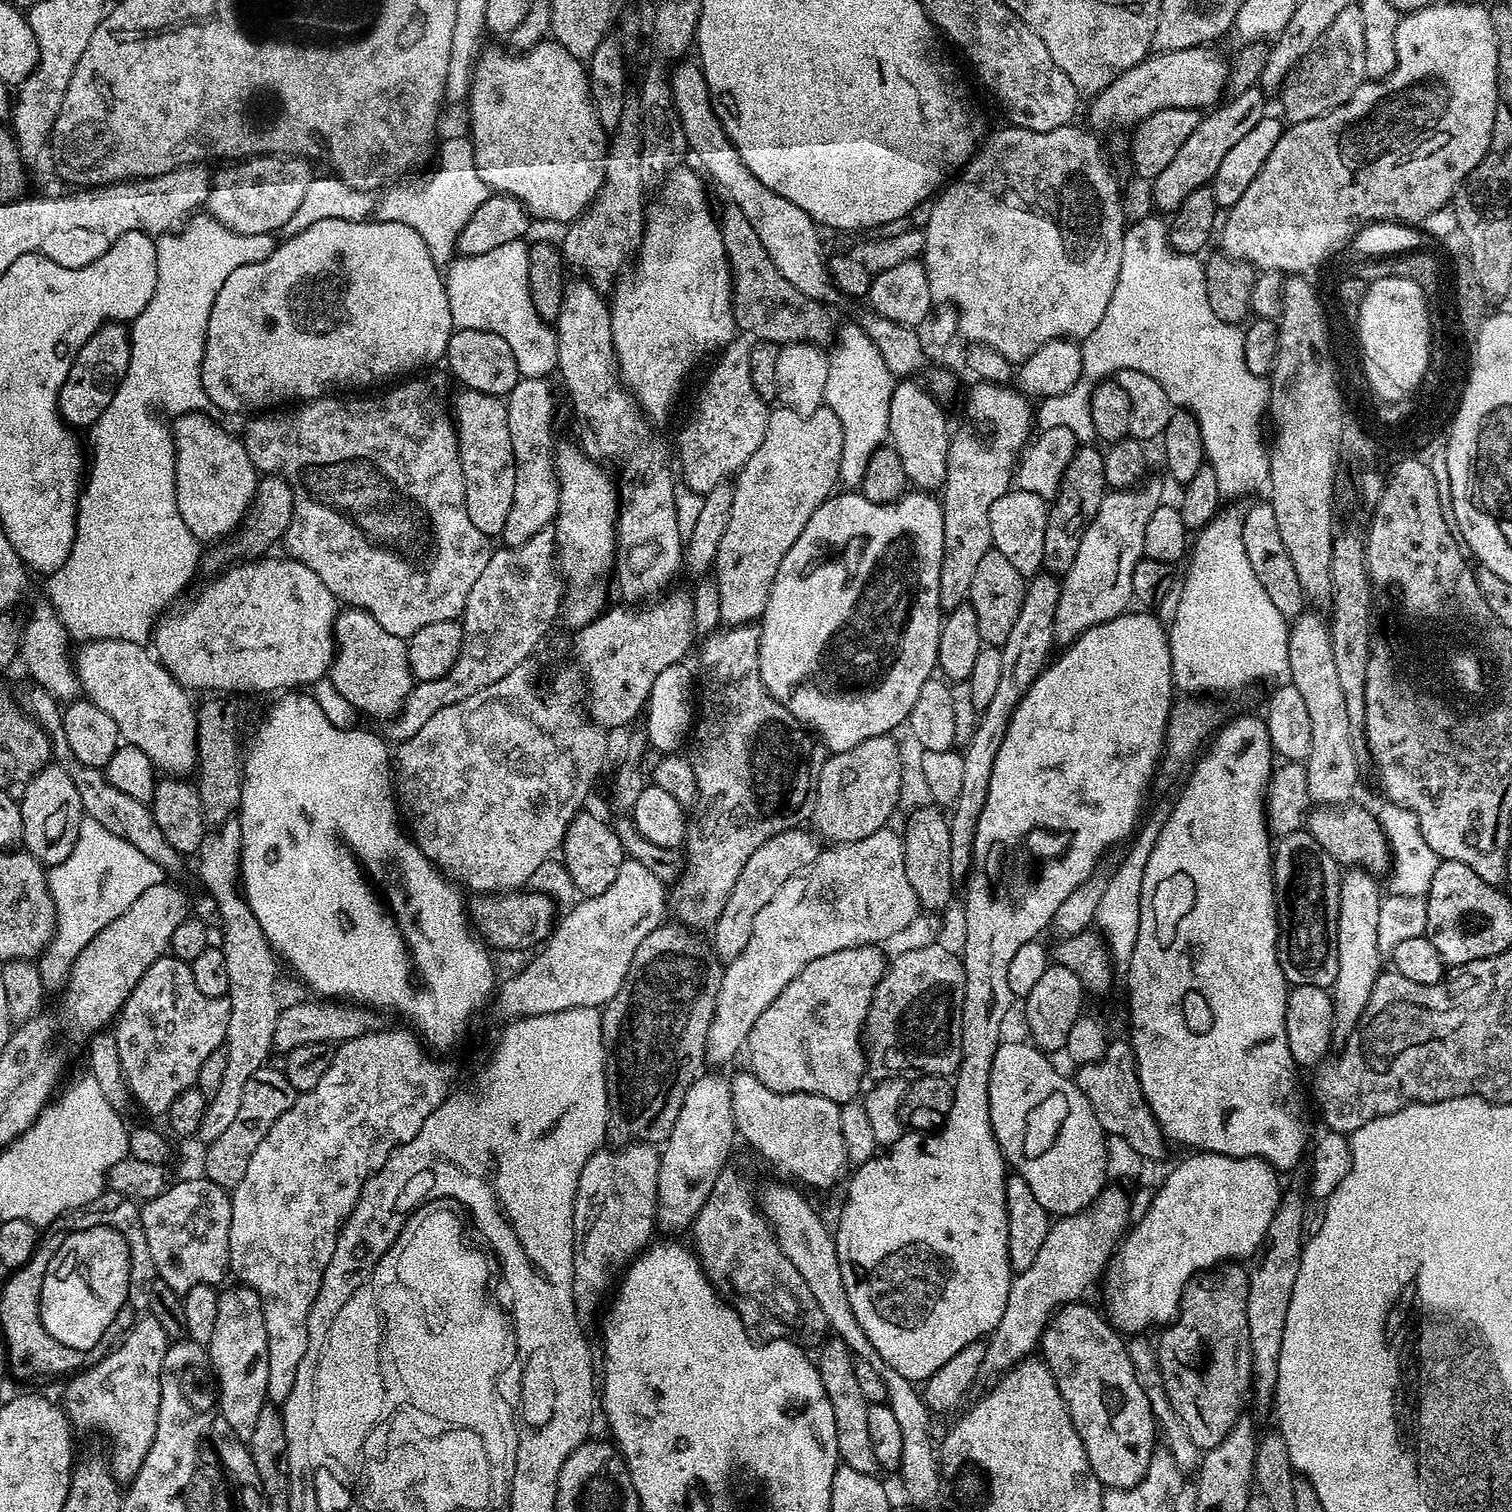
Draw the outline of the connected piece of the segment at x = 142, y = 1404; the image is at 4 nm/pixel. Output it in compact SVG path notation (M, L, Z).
M151 1315L137 1319L127 1335L98 1363L73 1375L64 1388L62 1407L73 1429L104 1432L112 1447L110 1467L117 1482L130 1482L142 1470L154 1430L158 1430L162 1362L170 1343L162 1325Z

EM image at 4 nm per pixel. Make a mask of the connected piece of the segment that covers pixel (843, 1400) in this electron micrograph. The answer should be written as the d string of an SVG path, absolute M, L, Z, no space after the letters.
M832 1338L818 1355L818 1367L826 1398L830 1398L830 1406L834 1406L834 1430L842 1463L850 1466L850 1470L862 1470L862 1474L875 1473L878 1465L874 1449L870 1446L870 1429L866 1422L868 1403L866 1398L862 1398L862 1390L858 1387L853 1352L839 1338Z

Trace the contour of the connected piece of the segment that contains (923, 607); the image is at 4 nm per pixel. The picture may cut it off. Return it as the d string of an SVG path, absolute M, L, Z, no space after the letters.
M856 490L844 492L841 496L833 494L818 506L818 510L814 510L801 536L778 566L777 576L768 592L760 628L760 677L768 693L779 704L786 706L794 718L811 729L822 741L823 747L828 747L829 753L854 750L854 746L858 746L858 742L866 742L866 738L895 733L895 728L899 724L901 727L907 721L910 710L914 710L922 682L933 679L937 671L936 655L942 623L938 580L944 553L944 505L932 496L935 495L928 490L912 490L892 504L875 504Z

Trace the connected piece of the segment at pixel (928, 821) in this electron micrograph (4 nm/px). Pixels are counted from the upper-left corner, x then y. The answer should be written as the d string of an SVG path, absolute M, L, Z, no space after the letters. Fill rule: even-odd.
M939 807L916 808L908 816L908 825L902 828L906 878L914 886L917 905L929 913L939 913L952 900L954 881L950 874L949 817Z

